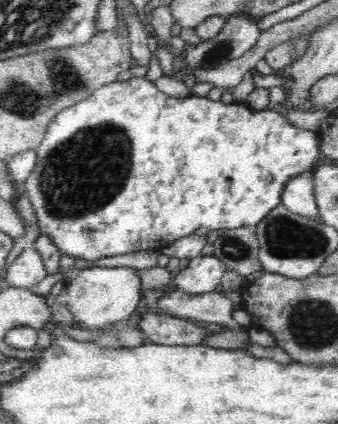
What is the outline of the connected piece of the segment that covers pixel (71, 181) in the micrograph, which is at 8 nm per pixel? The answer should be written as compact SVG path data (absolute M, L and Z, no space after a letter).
M134 76L128 80L117 80L103 85L88 98L59 112L50 121L42 142L36 147L36 164L22 187L36 213L36 226L40 233L48 235L63 255L80 257L93 262L101 257L127 255L127 253L137 253L137 251L145 251L146 249L159 251L159 247L167 247L169 243L173 243L181 237L195 234L195 230L199 227L215 230L256 226L262 217L282 203L281 194L285 185L295 175L313 169L315 161L319 159L319 154L321 155L317 127L313 129L297 128L281 113L269 109L257 111L245 103L233 101L225 104L221 101L215 102L206 97L193 95L185 97L185 99L177 99L165 95L154 82L144 77Z

